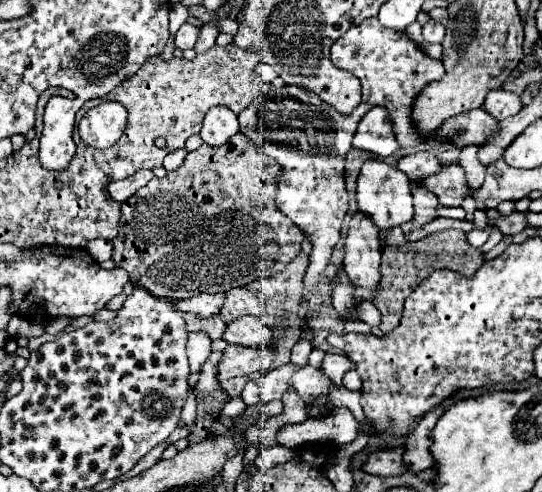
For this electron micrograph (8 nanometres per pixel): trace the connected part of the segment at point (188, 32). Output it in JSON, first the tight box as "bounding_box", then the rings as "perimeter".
{"bounding_box":[175,22,201,50],"perimeter":[[[185,22],[185,24],[179,28],[177,36],[175,36],[175,46],[181,48],[181,50],[193,48],[195,42],[197,42],[197,38],[199,38],[199,30],[201,30],[199,26],[193,26],[193,24]]]}

